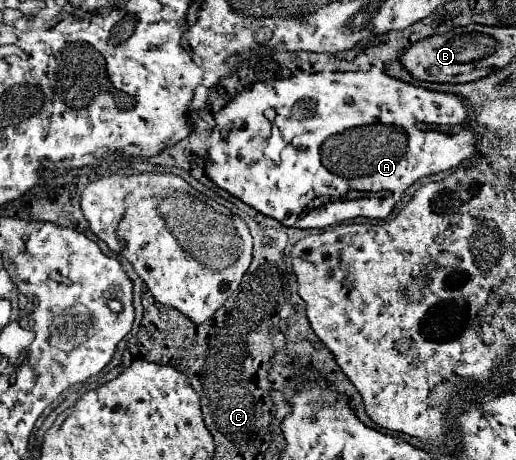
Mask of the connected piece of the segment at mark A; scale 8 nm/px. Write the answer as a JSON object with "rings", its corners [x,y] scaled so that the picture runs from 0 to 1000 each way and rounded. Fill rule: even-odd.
{"rings":[[[622,154],[498,176],[483,193],[463,198],[417,246],[417,280],[432,298],[413,298],[401,324],[405,350],[413,350],[413,359],[397,354],[401,385],[502,463],[537,476],[552,493],[579,498],[626,498],[688,472],[746,476],[789,407],[812,385],[886,363],[921,333],[924,307],[924,293],[905,276],[905,224],[897,211],[828,198],[723,154]],[[525,237],[537,246],[529,267],[517,250]],[[525,272],[545,280],[548,307],[556,311],[541,359],[510,337]],[[734,415],[758,415],[762,428],[734,433],[727,428]]]}

